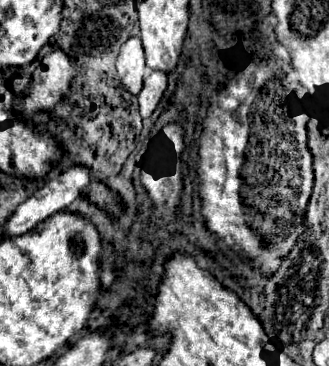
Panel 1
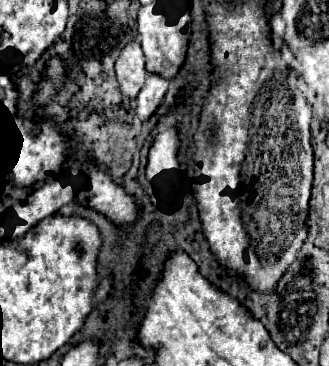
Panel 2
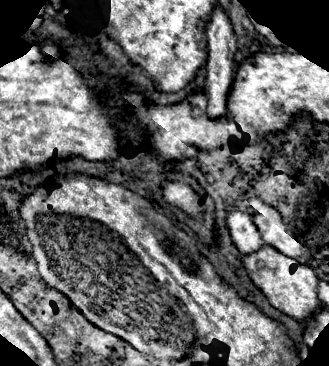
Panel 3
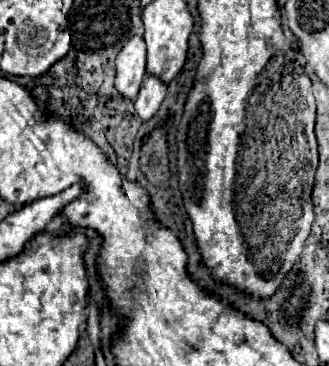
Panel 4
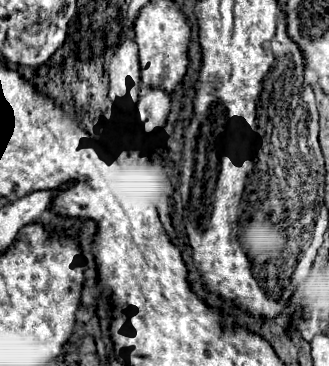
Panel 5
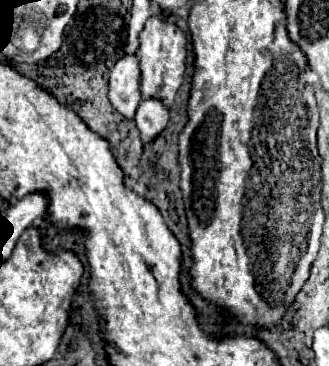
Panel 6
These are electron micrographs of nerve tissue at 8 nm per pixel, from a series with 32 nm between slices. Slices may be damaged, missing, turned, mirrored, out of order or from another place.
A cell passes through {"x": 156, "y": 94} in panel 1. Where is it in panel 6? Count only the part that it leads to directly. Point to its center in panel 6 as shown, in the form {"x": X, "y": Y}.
{"x": 153, "y": 117}

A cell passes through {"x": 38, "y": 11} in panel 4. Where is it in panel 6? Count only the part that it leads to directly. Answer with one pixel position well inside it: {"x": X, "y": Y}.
{"x": 25, "y": 20}

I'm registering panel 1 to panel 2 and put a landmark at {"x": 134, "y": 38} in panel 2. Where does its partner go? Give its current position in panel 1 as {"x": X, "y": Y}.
{"x": 134, "y": 36}

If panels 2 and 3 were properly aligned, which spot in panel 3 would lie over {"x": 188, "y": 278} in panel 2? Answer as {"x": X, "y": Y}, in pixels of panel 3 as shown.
{"x": 81, "y": 147}

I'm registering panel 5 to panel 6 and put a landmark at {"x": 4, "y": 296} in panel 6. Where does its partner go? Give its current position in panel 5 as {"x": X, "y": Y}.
{"x": 5, "y": 294}

